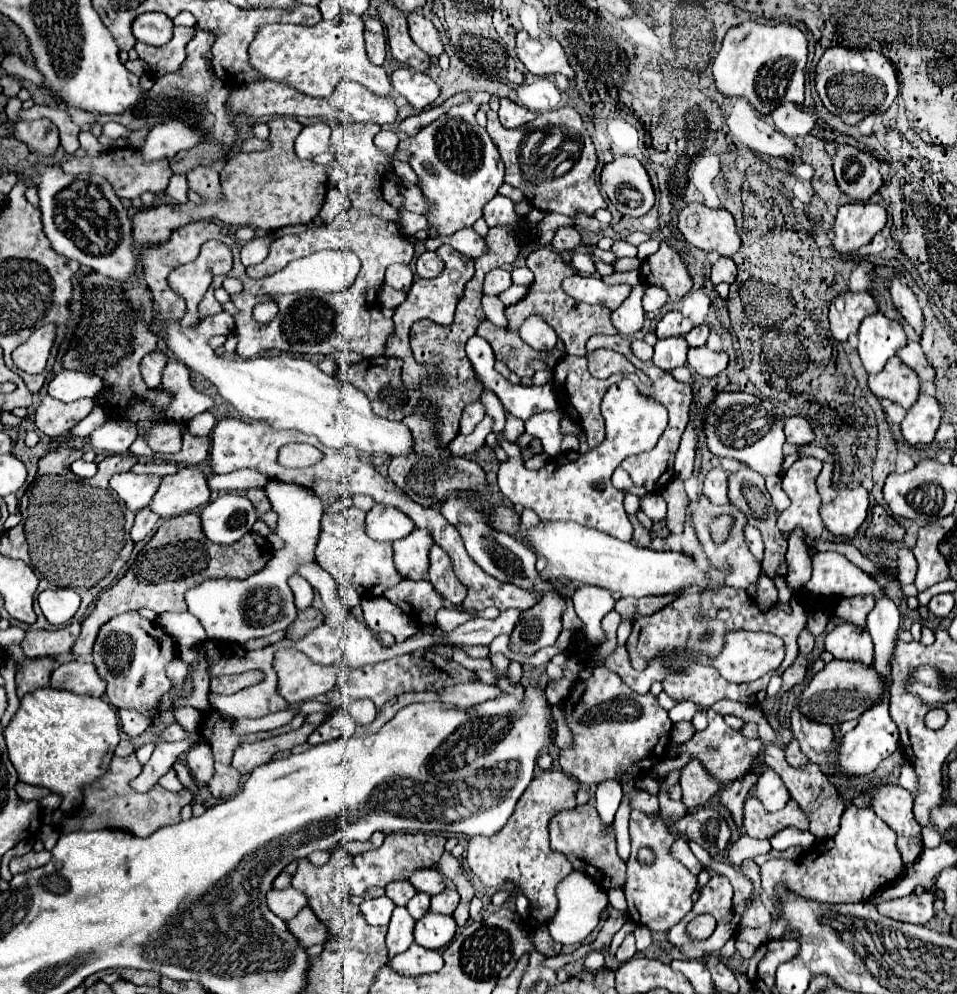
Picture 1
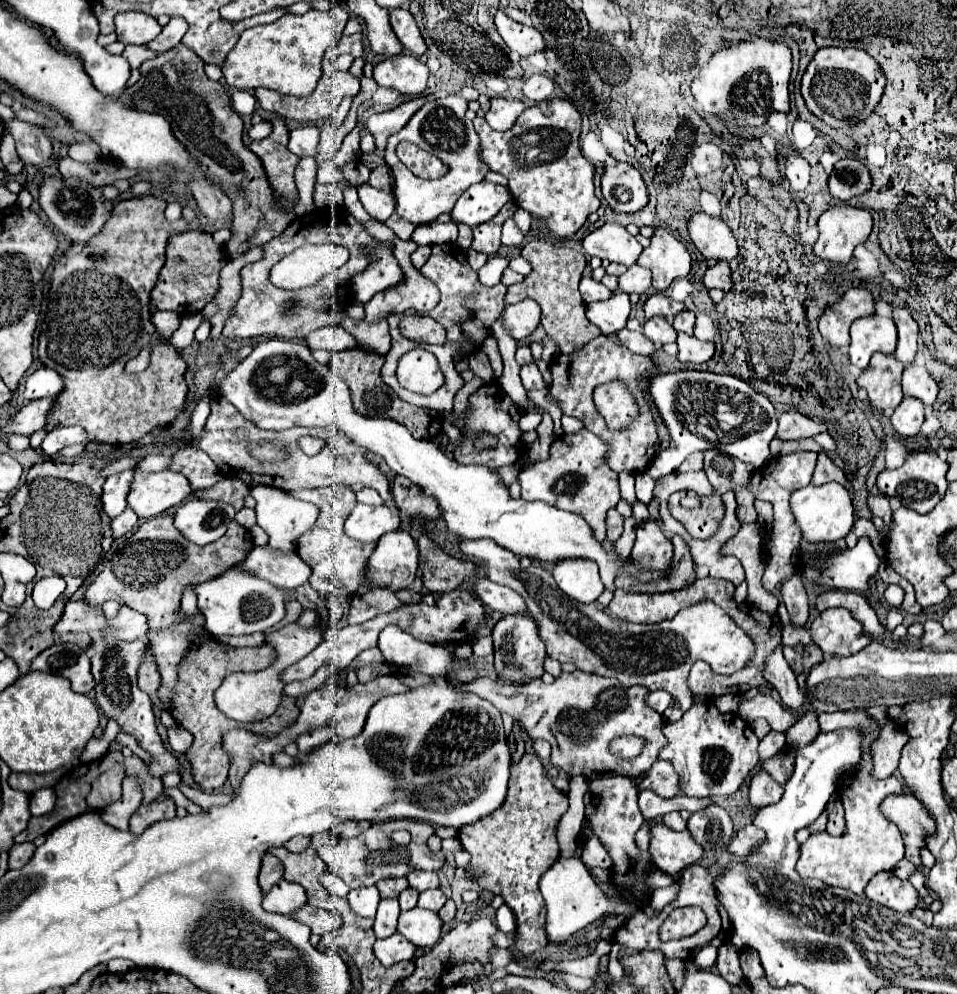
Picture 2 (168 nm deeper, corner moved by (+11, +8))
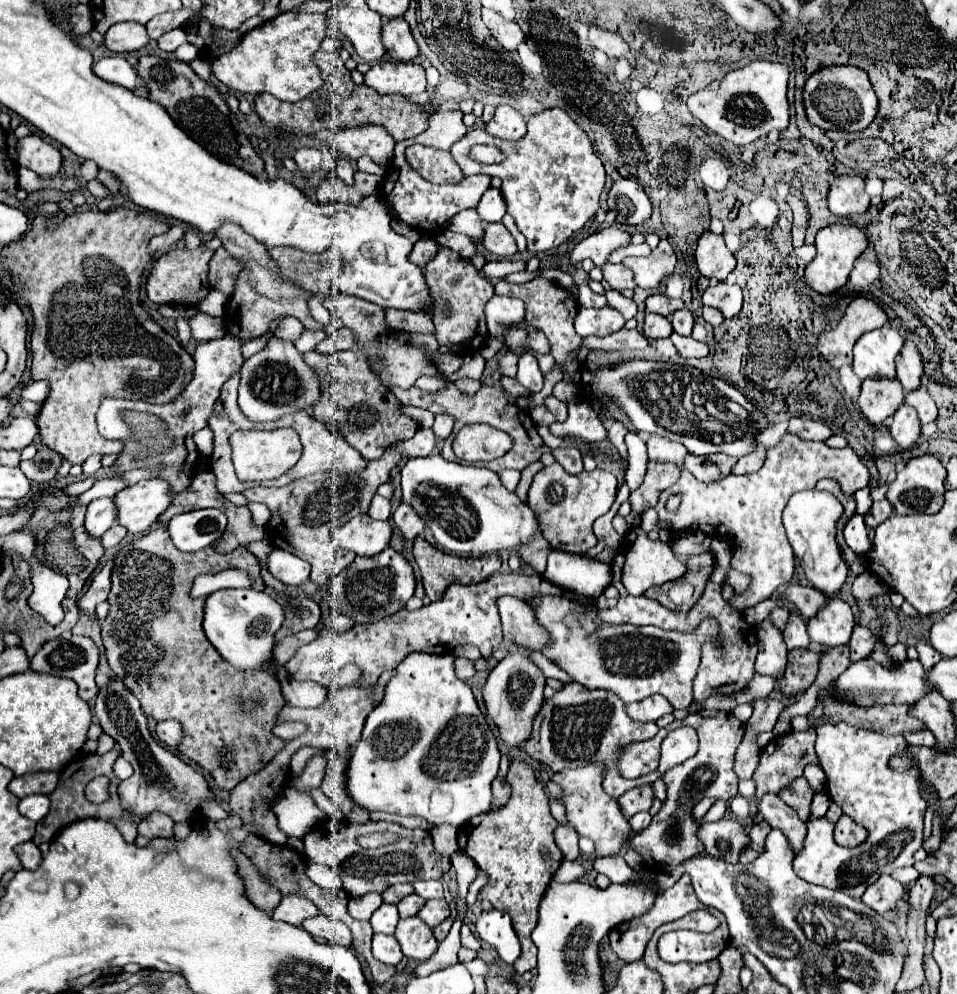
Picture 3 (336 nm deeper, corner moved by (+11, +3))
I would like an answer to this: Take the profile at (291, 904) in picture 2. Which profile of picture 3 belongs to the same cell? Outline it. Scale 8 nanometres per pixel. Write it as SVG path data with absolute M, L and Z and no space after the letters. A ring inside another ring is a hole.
M295 893L285 895L271 913L273 919L285 921L285 923L291 923L297 927L303 923L303 919L313 917L313 915L319 915L319 909L309 899L303 899L301 895L295 895Z

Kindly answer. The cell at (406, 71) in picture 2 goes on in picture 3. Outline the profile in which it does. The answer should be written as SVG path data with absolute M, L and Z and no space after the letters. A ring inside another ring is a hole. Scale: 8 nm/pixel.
M381 61L365 73L365 85L373 87L383 95L399 93L407 97L423 93L427 87L427 77L425 69L417 63Z

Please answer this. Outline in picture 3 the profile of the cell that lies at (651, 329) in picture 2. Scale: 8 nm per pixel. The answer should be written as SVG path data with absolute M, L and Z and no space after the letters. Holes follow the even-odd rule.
M647 313L645 315L645 325L643 325L643 333L647 339L667 339L673 333L671 321L663 315L655 315L655 313Z

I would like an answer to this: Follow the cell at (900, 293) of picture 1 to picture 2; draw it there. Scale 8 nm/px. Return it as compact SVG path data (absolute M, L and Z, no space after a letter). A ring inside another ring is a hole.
M901 308L893 310L893 320L895 320L897 332L899 332L899 342L897 342L895 358L899 362L903 362L905 366L909 366L909 364L913 364L915 354L917 354L917 346L919 346L917 322L913 320L909 310L901 310Z

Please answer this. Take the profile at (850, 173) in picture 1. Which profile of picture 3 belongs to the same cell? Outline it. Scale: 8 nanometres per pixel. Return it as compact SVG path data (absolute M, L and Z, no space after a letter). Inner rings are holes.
M857 175L835 177L829 189L829 211L835 215L855 215L867 211L871 199L865 193L865 181Z

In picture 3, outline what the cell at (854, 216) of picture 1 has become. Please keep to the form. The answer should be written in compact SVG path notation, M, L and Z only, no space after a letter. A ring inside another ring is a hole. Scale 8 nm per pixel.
M827 225L827 227L823 227L815 237L817 255L805 269L807 285L819 293L833 293L835 289L843 287L847 283L847 277L853 269L855 259L865 251L867 243L869 241L867 241L865 231L855 225Z

